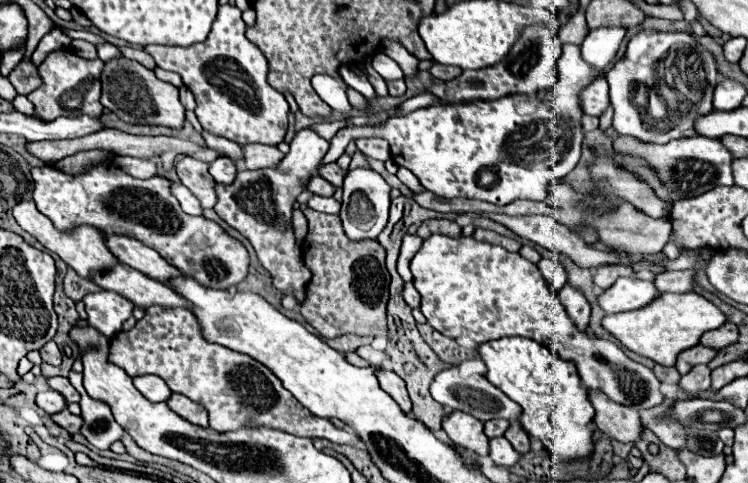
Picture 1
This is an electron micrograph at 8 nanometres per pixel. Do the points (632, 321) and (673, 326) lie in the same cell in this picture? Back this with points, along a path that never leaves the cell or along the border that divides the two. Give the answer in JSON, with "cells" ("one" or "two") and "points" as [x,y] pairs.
{"cells":"one","points":[[658,330]]}

